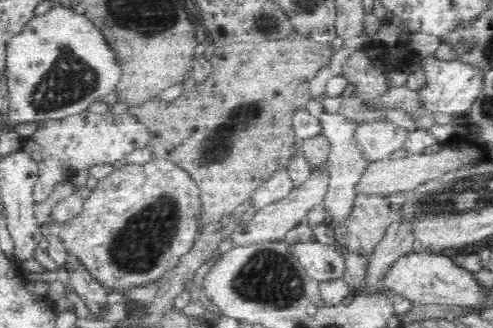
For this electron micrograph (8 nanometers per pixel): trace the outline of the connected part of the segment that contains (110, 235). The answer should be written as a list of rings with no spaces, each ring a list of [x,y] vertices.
[[[152,157],[146,164],[127,163],[101,178],[93,190],[87,191],[81,212],[67,222],[56,224],[54,231],[69,258],[79,262],[89,275],[109,293],[139,284],[147,284],[168,274],[200,238],[200,188],[185,169],[175,161]]]

